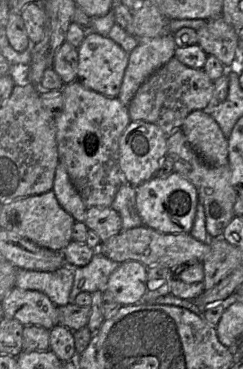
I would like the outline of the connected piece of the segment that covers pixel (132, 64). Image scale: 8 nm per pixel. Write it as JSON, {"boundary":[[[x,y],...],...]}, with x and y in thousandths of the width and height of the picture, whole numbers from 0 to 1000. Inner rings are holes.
{"boundary":[[[716,92],[642,103],[564,103],[568,125],[531,146],[486,268],[527,287],[572,236],[720,146]]]}

